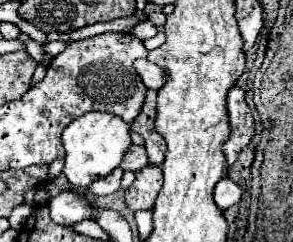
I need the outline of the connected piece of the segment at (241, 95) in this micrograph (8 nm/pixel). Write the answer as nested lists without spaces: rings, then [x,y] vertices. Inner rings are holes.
[[[233,87],[229,91],[227,107],[231,117],[231,135],[223,143],[223,153],[227,157],[227,165],[233,165],[239,153],[249,145],[251,137],[255,135],[255,119],[251,115],[251,109],[247,107],[245,91],[239,87]]]

